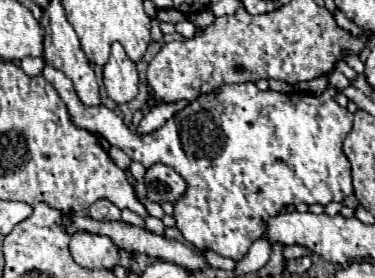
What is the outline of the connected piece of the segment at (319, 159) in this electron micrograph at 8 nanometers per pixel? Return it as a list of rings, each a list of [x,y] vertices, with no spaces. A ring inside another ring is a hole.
[[[45,63],[43,77],[57,89],[77,127],[99,133],[145,168],[155,163],[171,165],[187,181],[183,197],[175,201],[173,217],[183,237],[199,251],[213,251],[233,261],[241,261],[251,243],[265,235],[267,221],[277,217],[287,205],[327,205],[331,201],[343,201],[353,193],[351,163],[343,153],[343,141],[353,129],[353,113],[335,103],[333,89],[325,91],[323,97],[317,97],[309,93],[285,95],[275,91],[259,91],[255,83],[225,85],[217,95],[199,95],[183,111],[175,113],[161,129],[149,135],[139,135],[131,133],[123,119],[105,105],[85,107],[79,101],[71,79],[65,73],[59,73],[59,69]]]

